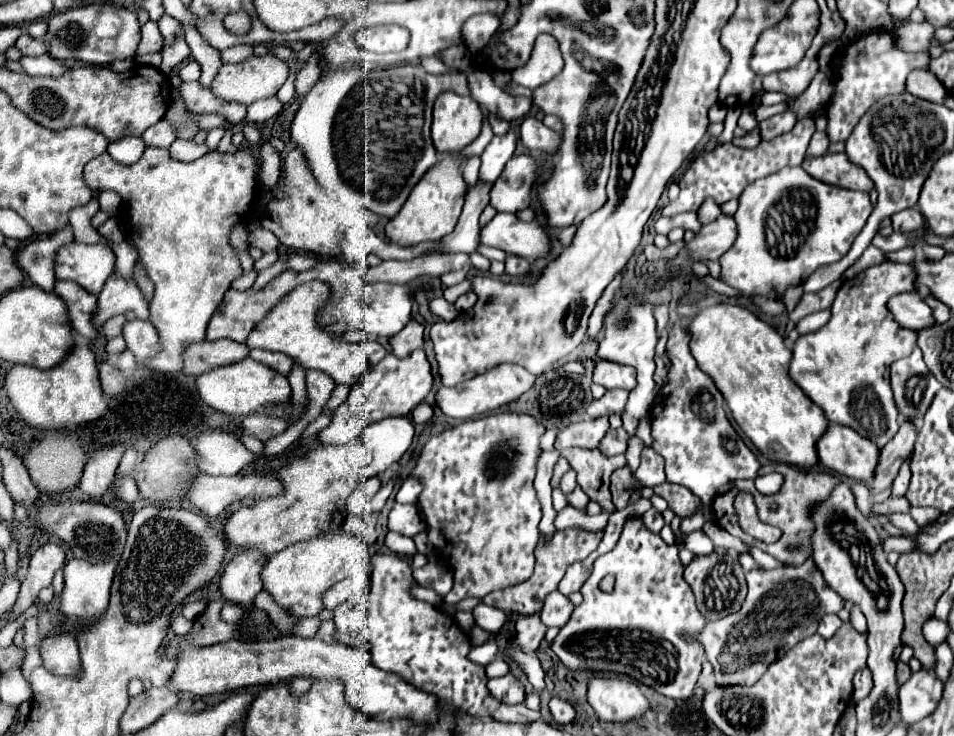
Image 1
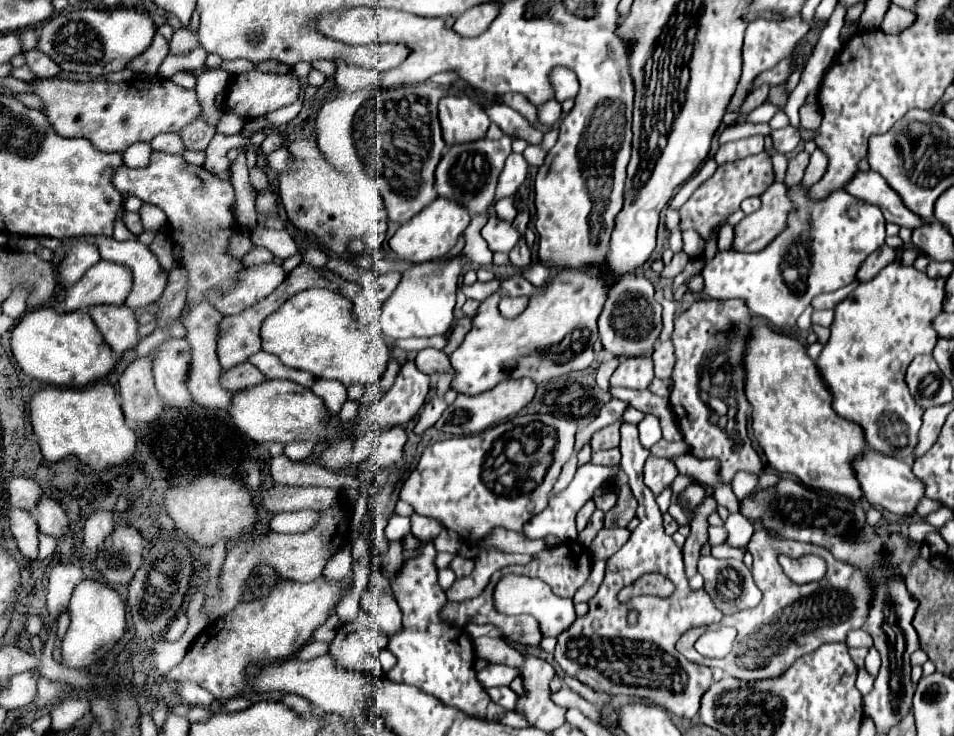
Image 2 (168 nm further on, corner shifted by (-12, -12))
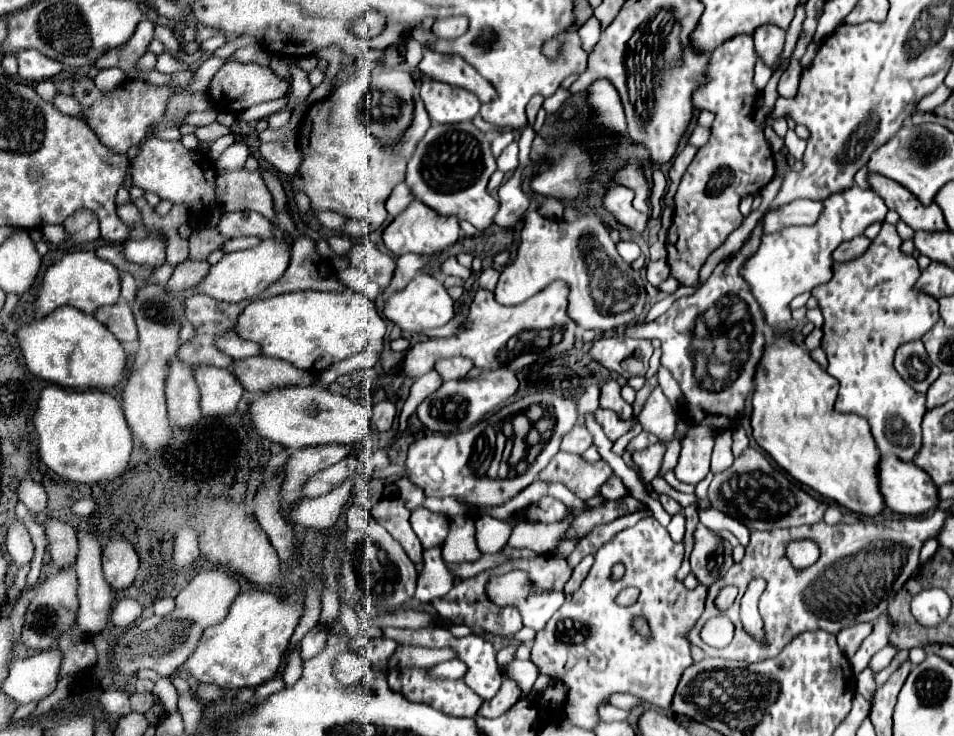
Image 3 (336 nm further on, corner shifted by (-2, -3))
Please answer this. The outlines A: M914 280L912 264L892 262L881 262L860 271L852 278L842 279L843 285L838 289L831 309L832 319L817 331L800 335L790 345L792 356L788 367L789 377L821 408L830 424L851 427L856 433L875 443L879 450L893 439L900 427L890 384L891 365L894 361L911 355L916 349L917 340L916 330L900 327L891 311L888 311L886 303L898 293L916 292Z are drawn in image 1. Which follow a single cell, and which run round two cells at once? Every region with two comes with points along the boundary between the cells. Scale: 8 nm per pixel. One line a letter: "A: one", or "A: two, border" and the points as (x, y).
A: one

